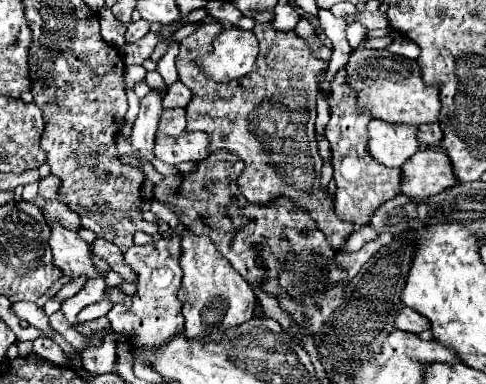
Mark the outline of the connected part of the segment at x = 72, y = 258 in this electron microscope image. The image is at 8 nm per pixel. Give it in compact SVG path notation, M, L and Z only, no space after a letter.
M44 215L46 221L50 223L50 239L48 245L52 249L52 257L54 257L54 265L62 269L64 275L68 275L70 279L74 277L94 277L94 265L90 259L90 247L86 241L80 239L78 233L68 231L60 225L58 219L52 219L48 215Z

